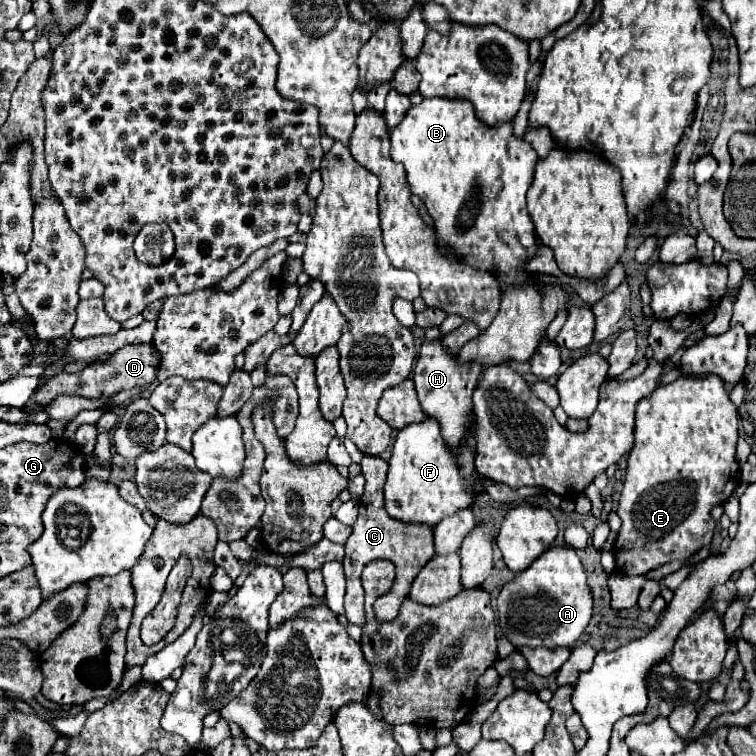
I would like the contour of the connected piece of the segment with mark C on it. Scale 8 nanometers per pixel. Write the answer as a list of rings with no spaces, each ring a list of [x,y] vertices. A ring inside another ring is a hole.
[[[364,456],[360,466],[362,466],[362,472],[366,476],[366,490],[358,502],[360,514],[358,514],[358,520],[354,524],[354,532],[350,534],[350,538],[346,542],[346,556],[342,560],[344,572],[346,572],[346,604],[344,604],[346,618],[348,618],[348,622],[358,624],[358,626],[364,624],[364,608],[362,608],[364,592],[362,592],[362,584],[360,584],[360,572],[370,560],[386,558],[386,560],[394,562],[394,566],[396,566],[396,580],[394,580],[392,590],[374,602],[376,620],[390,622],[398,616],[400,604],[408,596],[410,584],[416,578],[418,570],[422,570],[422,566],[434,556],[434,538],[432,538],[434,530],[430,526],[398,522],[396,518],[390,518],[386,514],[382,492],[384,492],[388,462],[378,458],[378,456]]]

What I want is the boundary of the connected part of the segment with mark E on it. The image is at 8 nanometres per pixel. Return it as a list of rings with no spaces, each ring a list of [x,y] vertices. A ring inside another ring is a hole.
[[[706,374],[706,376],[680,376],[678,380],[670,384],[660,384],[654,394],[642,398],[636,406],[636,428],[634,428],[634,448],[628,454],[628,466],[626,466],[626,478],[624,478],[624,488],[620,494],[620,506],[618,506],[618,516],[622,518],[622,528],[618,532],[616,544],[614,544],[614,556],[616,556],[616,566],[624,574],[644,574],[648,570],[660,568],[662,564],[668,562],[684,562],[692,558],[700,548],[708,546],[712,542],[714,526],[716,522],[710,516],[710,510],[714,506],[726,504],[728,498],[736,492],[738,482],[740,482],[740,466],[736,462],[736,440],[738,440],[738,408],[730,400],[728,392],[724,390],[724,382],[716,374]]]

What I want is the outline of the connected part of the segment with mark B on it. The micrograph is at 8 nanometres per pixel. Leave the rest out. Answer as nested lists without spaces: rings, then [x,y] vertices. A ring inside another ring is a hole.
[[[432,98],[432,100],[422,100],[420,104],[412,106],[408,112],[406,112],[406,118],[390,130],[390,140],[392,140],[392,160],[394,162],[400,162],[404,164],[406,168],[406,178],[408,178],[408,184],[410,184],[410,192],[420,196],[422,202],[426,204],[430,216],[434,218],[434,228],[438,232],[438,244],[442,248],[448,248],[450,252],[462,256],[470,266],[476,266],[476,268],[482,268],[482,270],[498,270],[500,274],[508,276],[506,280],[500,282],[500,286],[504,288],[504,284],[512,284],[512,282],[522,282],[526,278],[526,270],[524,270],[524,260],[534,256],[536,252],[536,240],[534,240],[534,224],[532,224],[532,218],[528,214],[528,208],[526,208],[526,192],[532,184],[532,178],[534,178],[534,166],[536,166],[536,160],[538,160],[538,154],[536,150],[524,142],[520,136],[514,134],[512,130],[512,122],[502,122],[502,124],[494,124],[494,126],[486,126],[476,114],[474,114],[474,106],[468,102],[468,100],[450,100],[450,98]]]

